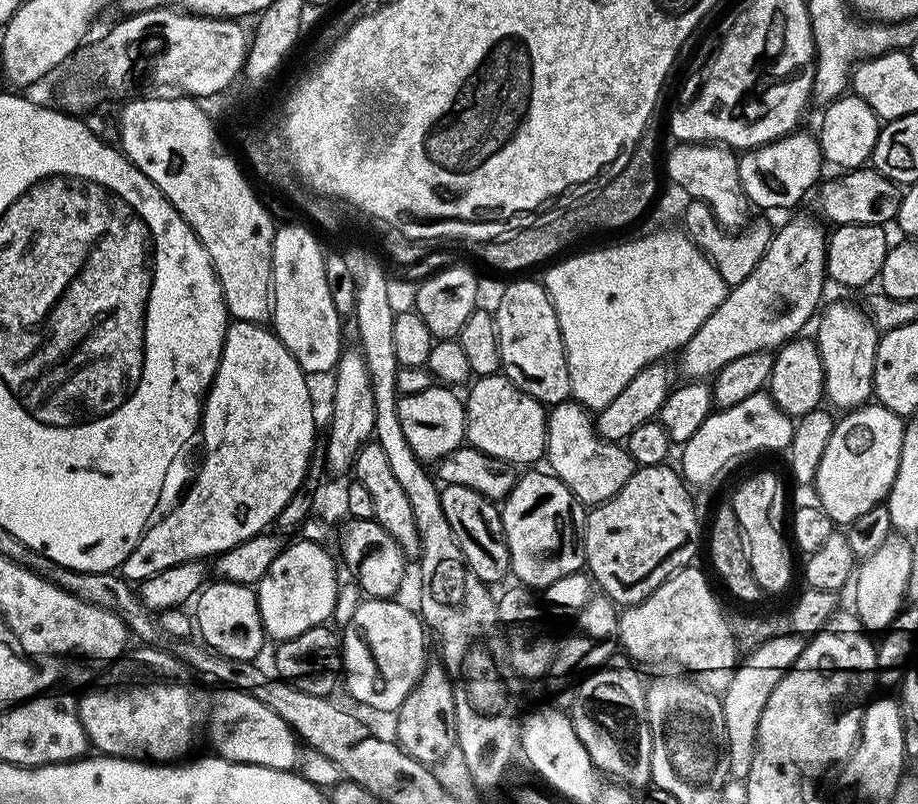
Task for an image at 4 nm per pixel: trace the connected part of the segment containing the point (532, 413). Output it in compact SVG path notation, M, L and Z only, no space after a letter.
M503 374L479 377L468 390L466 440L469 445L513 466L532 466L535 465L532 464L535 460L545 459L548 446L548 417L545 405L514 386L514 382L510 382Z

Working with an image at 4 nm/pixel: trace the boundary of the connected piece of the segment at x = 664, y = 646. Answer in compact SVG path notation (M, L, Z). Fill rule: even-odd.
M696 566L675 572L650 598L633 608L624 608L620 612L618 644L622 652L640 664L668 659L688 672L705 672L708 676L727 677L738 664L738 649L726 624L725 609L720 609L707 578Z

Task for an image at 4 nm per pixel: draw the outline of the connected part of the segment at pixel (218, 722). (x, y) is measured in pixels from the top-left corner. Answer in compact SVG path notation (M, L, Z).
M221 687L221 692L213 700L206 712L206 736L212 743L211 751L223 760L233 760L236 764L253 764L254 766L266 766L279 772L287 772L295 769L301 763L302 744L296 732L286 721L278 716L265 703L252 697L250 693L240 692L233 687Z

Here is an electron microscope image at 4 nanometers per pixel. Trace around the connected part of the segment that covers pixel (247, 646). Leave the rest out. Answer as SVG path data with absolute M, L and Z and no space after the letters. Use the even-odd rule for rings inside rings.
M211 581L200 590L195 604L196 608L192 612L200 626L200 638L209 649L229 659L255 661L266 645L266 633L255 591L249 585Z

